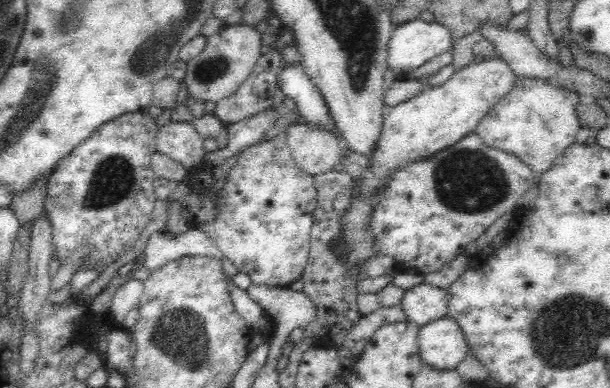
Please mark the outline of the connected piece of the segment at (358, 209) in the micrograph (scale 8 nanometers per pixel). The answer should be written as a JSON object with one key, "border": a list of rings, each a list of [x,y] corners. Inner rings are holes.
{"border":[[[487,57],[484,58],[482,62],[478,62],[477,64],[472,62],[469,65],[466,65],[465,67],[459,69],[452,75],[452,78],[450,78],[450,80],[448,80],[447,82],[444,82],[444,84],[438,86],[427,86],[423,90],[423,92],[420,92],[420,94],[418,94],[417,96],[414,96],[409,100],[402,102],[402,104],[397,104],[397,106],[388,108],[386,110],[384,114],[385,118],[383,123],[383,130],[382,134],[380,134],[380,140],[378,142],[376,151],[373,153],[372,157],[368,157],[370,163],[368,166],[368,170],[366,170],[366,174],[362,176],[362,182],[360,182],[358,186],[354,186],[354,190],[352,190],[352,202],[350,202],[352,203],[352,206],[348,208],[349,212],[343,219],[343,224],[345,224],[346,230],[346,243],[348,243],[348,247],[350,247],[350,252],[348,252],[348,271],[350,271],[350,275],[354,276],[354,279],[362,279],[357,278],[357,270],[355,270],[355,264],[359,260],[364,260],[369,256],[375,255],[375,248],[373,248],[373,240],[371,239],[370,229],[368,229],[368,222],[370,222],[370,214],[372,214],[371,206],[375,203],[375,200],[373,200],[373,198],[377,195],[377,192],[385,185],[385,182],[387,181],[387,174],[392,169],[395,169],[397,166],[400,166],[402,164],[408,164],[408,162],[412,162],[412,160],[422,160],[422,158],[428,158],[428,156],[432,156],[432,154],[440,152],[441,149],[448,148],[452,146],[452,144],[456,144],[457,140],[464,138],[464,136],[466,136],[467,134],[474,133],[474,131],[476,131],[476,128],[480,125],[480,122],[497,106],[497,104],[500,104],[500,102],[504,100],[505,97],[508,97],[508,94],[512,93],[512,90],[517,84],[517,77],[518,76],[516,76],[516,73],[514,73],[512,67],[510,67],[510,65],[508,65],[508,63],[506,63],[506,60],[504,60],[502,57]]]}

